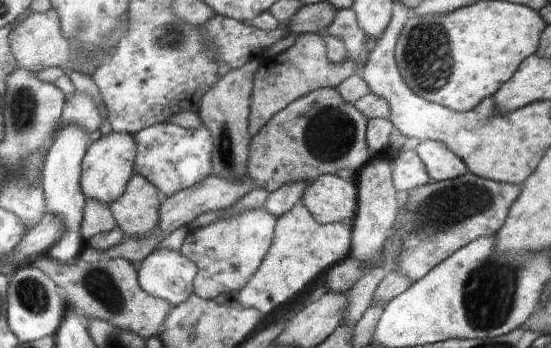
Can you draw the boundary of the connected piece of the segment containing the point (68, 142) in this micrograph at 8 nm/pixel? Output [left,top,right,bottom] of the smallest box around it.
[43,124,90,264]

